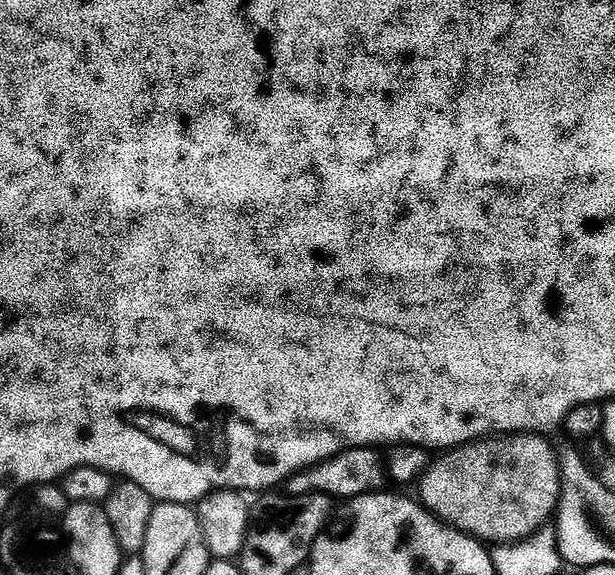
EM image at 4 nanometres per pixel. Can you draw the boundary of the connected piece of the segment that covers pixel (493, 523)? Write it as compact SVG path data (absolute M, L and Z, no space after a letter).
M532 433L491 435L443 452L427 464L426 472L416 485L417 496L439 521L483 543L525 541L539 532L549 517L551 520L557 514L558 498L562 495L560 457L546 440L545 436Z

